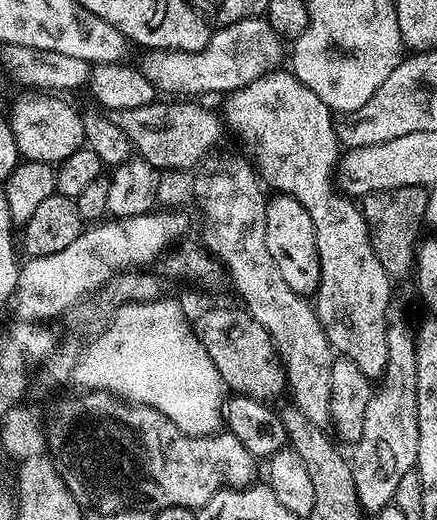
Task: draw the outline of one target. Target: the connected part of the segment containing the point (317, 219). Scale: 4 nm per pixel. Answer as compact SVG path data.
M273 71L262 75L254 79L254 83L227 94L223 101L222 120L231 132L233 129L246 144L252 145L252 153L256 156L254 165L261 182L277 194L291 193L294 199L298 199L298 203L302 203L302 207L306 207L310 223L314 223L320 260L320 286L314 294L314 308L326 339L339 356L354 362L362 375L369 379L383 378L388 367L388 304L392 301L393 282L382 263L378 263L378 255L374 255L363 208L353 198L334 187L342 148L340 149L340 141L336 138L332 110L291 71Z

